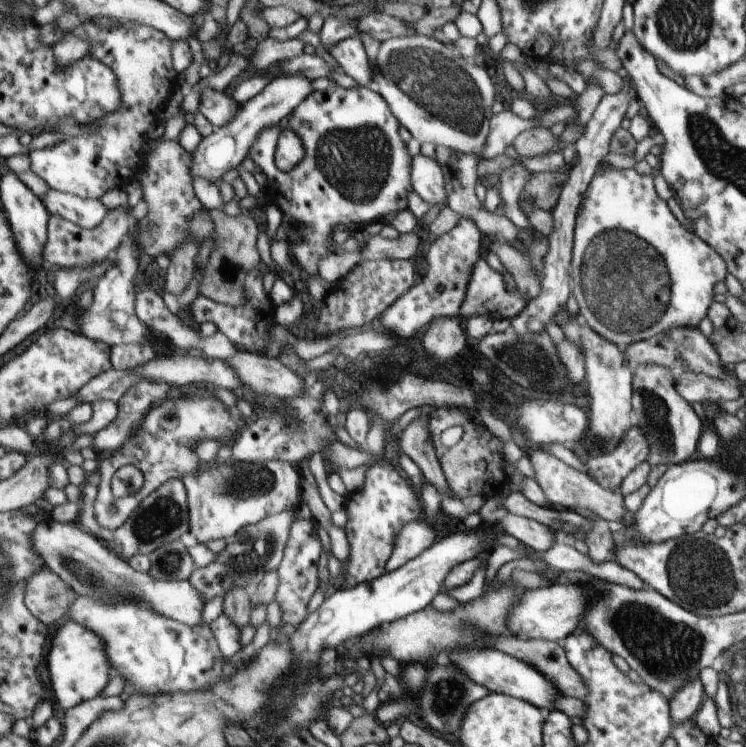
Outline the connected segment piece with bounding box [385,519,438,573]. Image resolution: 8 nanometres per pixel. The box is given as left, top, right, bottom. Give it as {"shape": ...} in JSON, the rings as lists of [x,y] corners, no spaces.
{"shape":[[[417,519],[406,524],[395,537],[390,559],[385,565],[385,573],[397,570],[400,566],[407,564],[437,540],[437,533],[428,520]]]}

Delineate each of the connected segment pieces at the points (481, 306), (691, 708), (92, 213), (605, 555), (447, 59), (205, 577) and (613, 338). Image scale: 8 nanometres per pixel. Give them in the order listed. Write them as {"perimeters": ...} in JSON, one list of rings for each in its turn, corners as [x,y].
{"perimeters":[[[[479,259],[474,265],[469,279],[469,284],[462,302],[459,315],[462,321],[466,321],[471,317],[484,316],[489,317],[493,321],[511,320],[525,309],[528,300],[524,300],[520,293],[510,293],[504,287],[502,275],[488,266],[486,260]]],[[[691,679],[684,683],[669,702],[670,715],[675,723],[693,719],[702,708],[705,696],[699,679]]],[[[52,189],[42,200],[52,216],[62,216],[89,230],[101,226],[111,212],[102,199],[86,199],[55,189]]],[[[600,517],[594,527],[583,534],[583,542],[594,561],[617,562],[616,546],[613,540],[614,526]]],[[[405,35],[380,44],[378,72],[369,89],[382,94],[401,126],[420,143],[444,146],[456,153],[482,157],[489,136],[490,106],[494,84],[486,70],[468,64],[454,44],[440,43],[430,36]]],[[[285,511],[268,516],[260,523],[246,526],[234,538],[226,540],[228,547],[218,555],[218,559],[205,568],[198,567],[190,578],[192,585],[209,603],[216,596],[226,597],[233,589],[244,588],[255,591],[271,571],[278,571],[285,558],[290,543],[290,530],[295,522],[295,514]]],[[[604,165],[595,171],[588,189],[584,192],[581,204],[579,205],[577,216],[575,217],[575,230],[573,231],[573,252],[570,264],[571,293],[574,295],[580,311],[578,312],[576,322],[580,325],[586,324],[595,334],[604,338],[607,342],[613,343],[620,350],[624,351],[636,342],[644,341],[650,337],[668,333],[674,329],[683,327],[698,327],[702,318],[706,316],[706,310],[712,302],[714,296],[714,284],[725,281],[726,262],[714,251],[708,243],[703,242],[697,235],[685,230],[680,222],[674,217],[674,214],[667,206],[667,202],[658,197],[656,193],[653,176],[641,176],[636,170],[617,170]]]]}

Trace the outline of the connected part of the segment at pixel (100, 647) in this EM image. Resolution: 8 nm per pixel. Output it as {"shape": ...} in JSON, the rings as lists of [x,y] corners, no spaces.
{"shape":[[[72,620],[64,621],[54,636],[48,669],[55,697],[65,712],[100,697],[110,684],[110,662],[104,640],[86,626]]]}

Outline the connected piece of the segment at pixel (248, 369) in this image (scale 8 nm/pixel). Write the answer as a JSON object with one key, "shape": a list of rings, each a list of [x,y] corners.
{"shape":[[[241,352],[228,362],[238,372],[239,378],[258,393],[276,395],[284,400],[303,396],[305,383],[302,374],[294,372],[281,359]]]}

